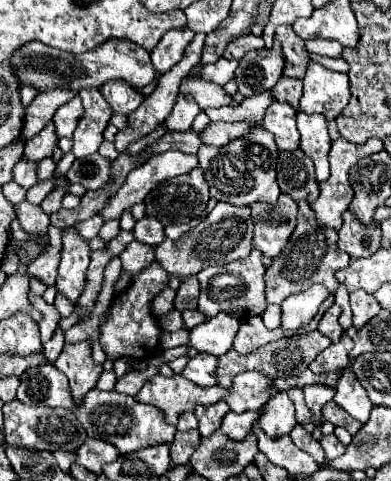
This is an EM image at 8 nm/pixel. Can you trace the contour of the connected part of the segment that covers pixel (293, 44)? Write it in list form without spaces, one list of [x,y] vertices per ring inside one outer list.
[[[281,26],[277,28],[277,36],[275,36],[281,46],[283,46],[283,54],[285,54],[285,76],[293,76],[293,78],[303,78],[305,76],[305,70],[307,70],[307,64],[311,62],[309,58],[309,52],[305,48],[305,42],[293,32],[291,26]]]

